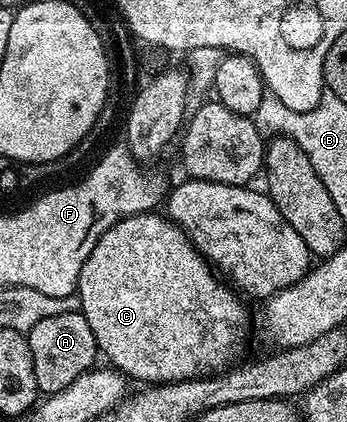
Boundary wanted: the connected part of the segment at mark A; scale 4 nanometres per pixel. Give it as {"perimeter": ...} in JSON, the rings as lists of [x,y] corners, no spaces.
{"perimeter":[[[57,311],[48,317],[33,320],[31,329],[26,333],[30,355],[34,359],[36,388],[44,395],[62,391],[97,364],[98,350],[90,323],[86,323],[84,314],[79,311],[64,312]]]}

